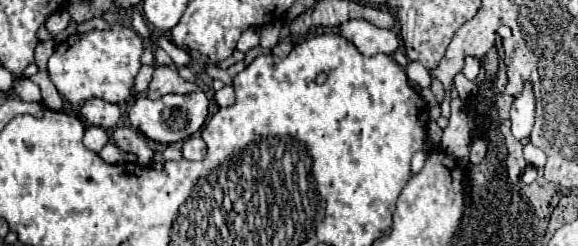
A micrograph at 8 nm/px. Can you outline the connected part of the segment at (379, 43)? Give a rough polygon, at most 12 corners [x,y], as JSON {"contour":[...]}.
{"contour":[[367,20],[341,24],[365,56],[393,54],[399,36]]}

